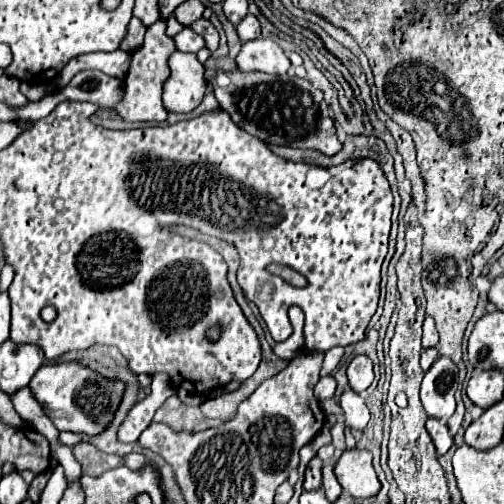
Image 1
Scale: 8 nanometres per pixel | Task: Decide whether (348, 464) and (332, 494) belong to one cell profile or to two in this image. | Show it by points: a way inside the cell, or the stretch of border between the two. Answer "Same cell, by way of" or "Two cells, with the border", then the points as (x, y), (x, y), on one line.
Two cells, with the border (335, 461), (335, 477), (337, 477), (337, 481), (339, 481), (339, 483), (341, 484), (342, 491)

